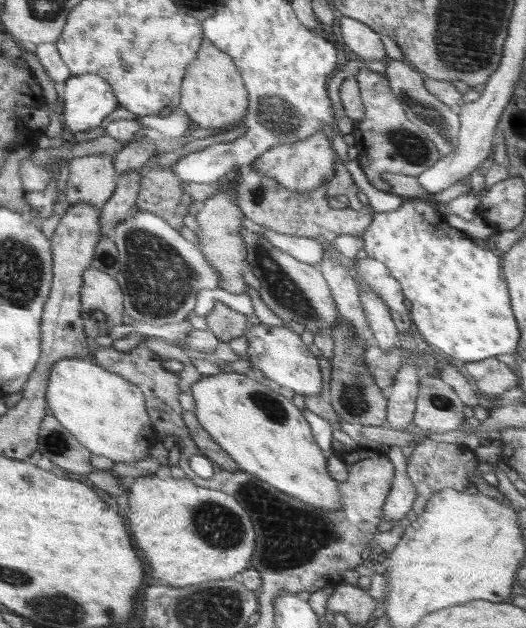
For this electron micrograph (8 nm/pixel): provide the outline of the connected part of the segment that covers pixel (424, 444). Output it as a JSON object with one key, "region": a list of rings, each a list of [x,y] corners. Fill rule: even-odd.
{"region":[[[429,438],[419,441],[415,447],[415,451],[413,451],[413,455],[407,458],[406,461],[407,465],[409,465],[409,475],[415,477],[415,479],[419,479],[419,485],[425,483],[425,503],[442,489],[455,489],[465,492],[465,489],[469,485],[472,485],[468,477],[471,474],[475,474],[476,476],[482,474],[477,468],[479,461],[473,450],[467,446],[437,442]],[[421,453],[423,453],[423,463],[421,463]],[[415,467],[417,467],[417,471],[415,471],[417,475],[413,473]]]}

